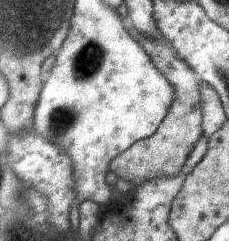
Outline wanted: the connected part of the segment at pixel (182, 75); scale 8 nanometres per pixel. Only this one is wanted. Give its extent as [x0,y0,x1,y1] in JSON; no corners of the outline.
[112,38,204,185]

